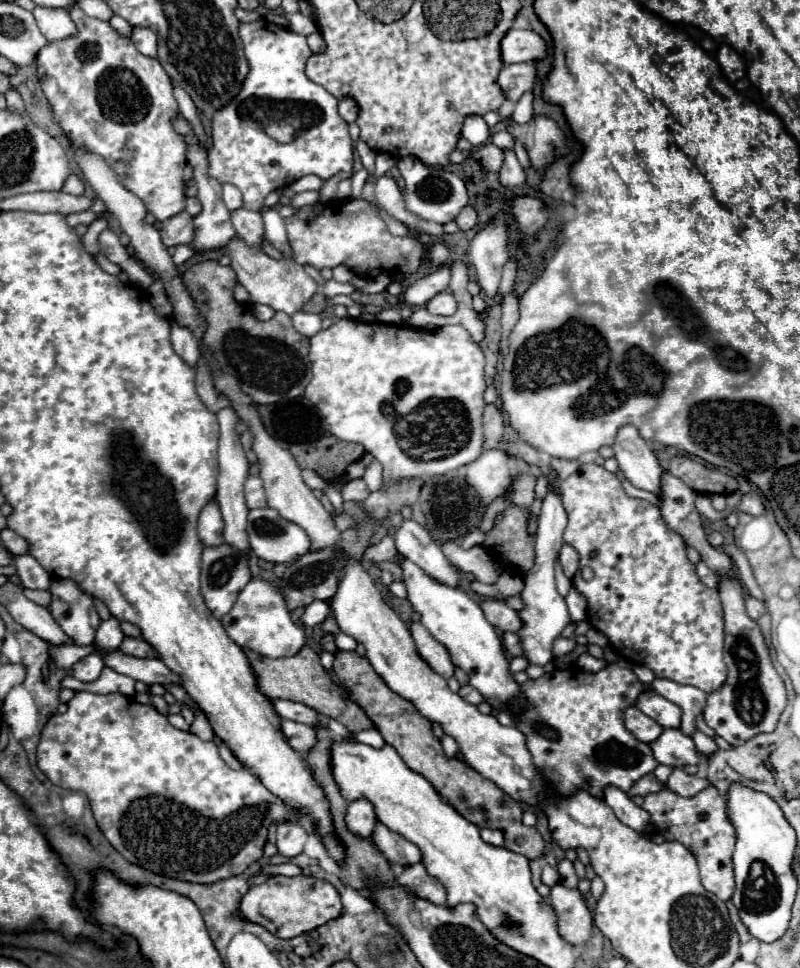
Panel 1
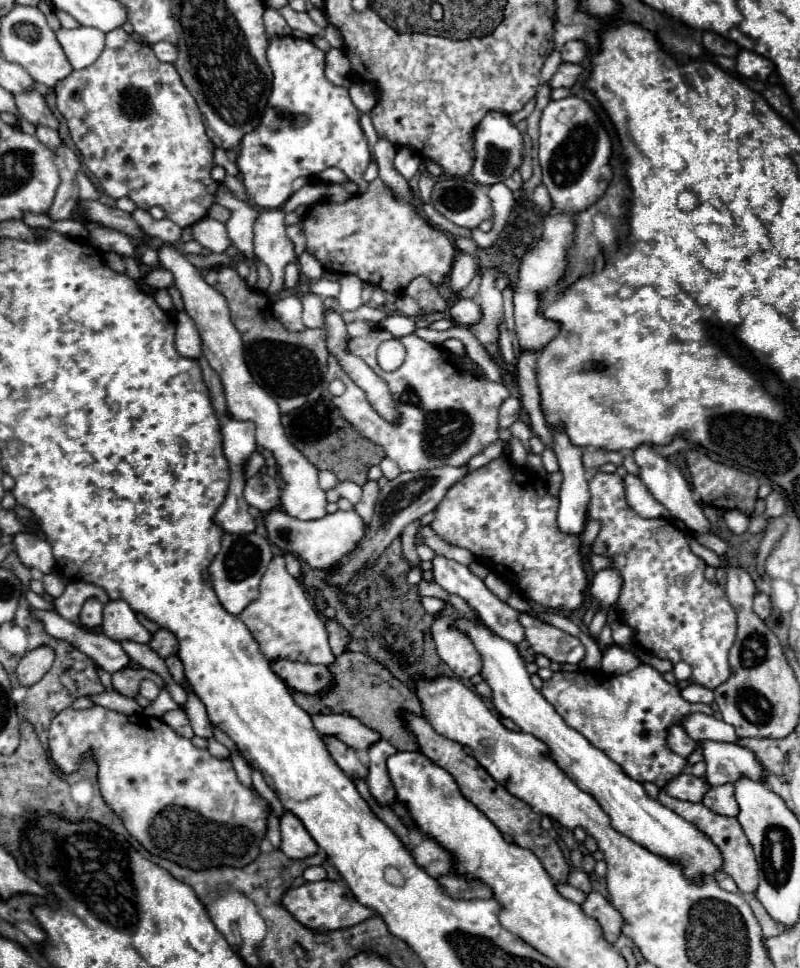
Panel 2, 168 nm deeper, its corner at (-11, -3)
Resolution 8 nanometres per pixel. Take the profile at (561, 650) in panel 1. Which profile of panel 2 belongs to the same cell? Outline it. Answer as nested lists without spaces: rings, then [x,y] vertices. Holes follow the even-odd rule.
[[[519,614],[519,622],[525,630],[525,640],[539,654],[559,664],[579,664],[585,656],[585,646],[579,638],[541,622],[531,614]]]

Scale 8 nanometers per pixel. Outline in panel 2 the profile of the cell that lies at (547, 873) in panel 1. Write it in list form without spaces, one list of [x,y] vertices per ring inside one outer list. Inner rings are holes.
[[[571,870],[569,876],[567,876],[567,884],[583,890],[585,894],[591,890],[591,880],[589,880],[589,876],[587,876],[585,872],[581,872],[581,870]]]

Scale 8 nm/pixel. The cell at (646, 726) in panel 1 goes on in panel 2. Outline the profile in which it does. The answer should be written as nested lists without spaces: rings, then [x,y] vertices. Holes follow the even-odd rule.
[[[673,724],[671,728],[667,728],[667,746],[669,746],[675,754],[687,758],[687,756],[695,750],[697,742],[691,740],[691,738],[685,734],[685,730],[683,730],[681,726]]]

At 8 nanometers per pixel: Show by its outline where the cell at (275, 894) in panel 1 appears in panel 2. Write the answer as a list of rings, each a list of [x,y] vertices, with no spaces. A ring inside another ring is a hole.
[[[333,880],[305,882],[297,888],[289,888],[281,898],[281,906],[287,908],[287,912],[291,912],[291,916],[299,924],[303,924],[305,928],[315,930],[315,932],[349,928],[349,926],[355,926],[355,924],[359,924],[359,922],[363,922],[375,914],[371,908],[359,904],[347,886],[341,886],[339,882],[333,882]]]

